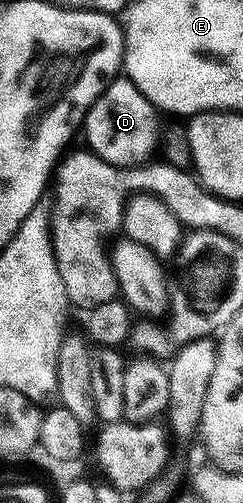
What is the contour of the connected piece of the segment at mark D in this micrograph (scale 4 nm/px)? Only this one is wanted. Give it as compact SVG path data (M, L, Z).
M117 76L104 89L103 95L89 108L84 117L82 137L101 157L104 165L117 167L143 167L157 156L162 145L161 114L138 91L138 87L127 76Z

